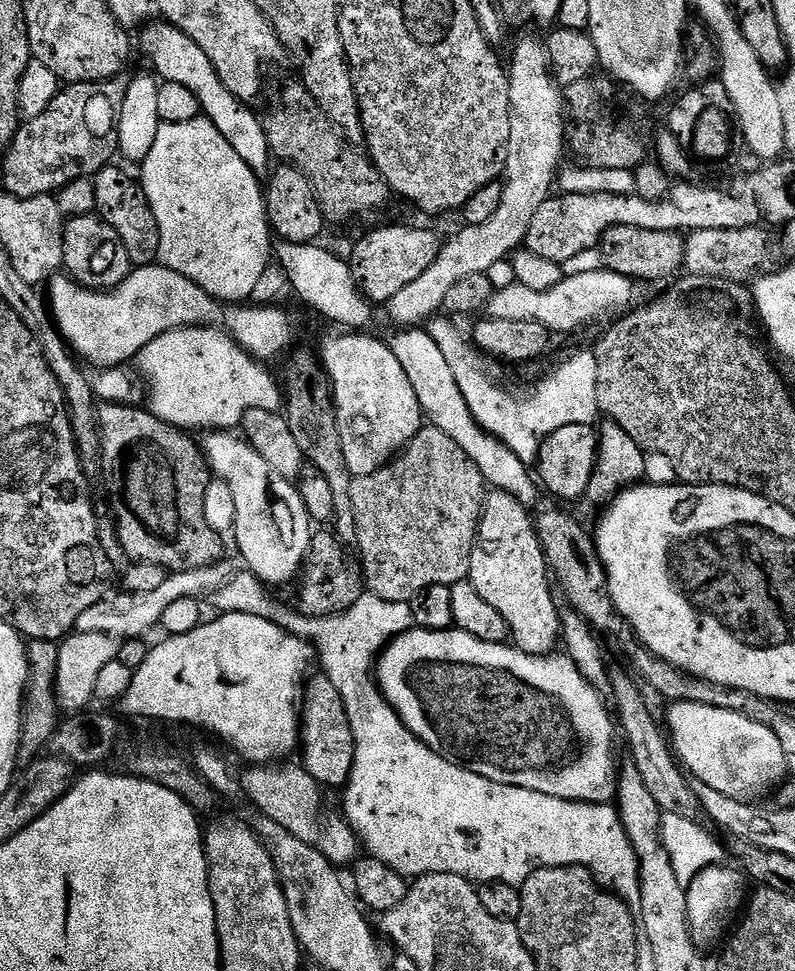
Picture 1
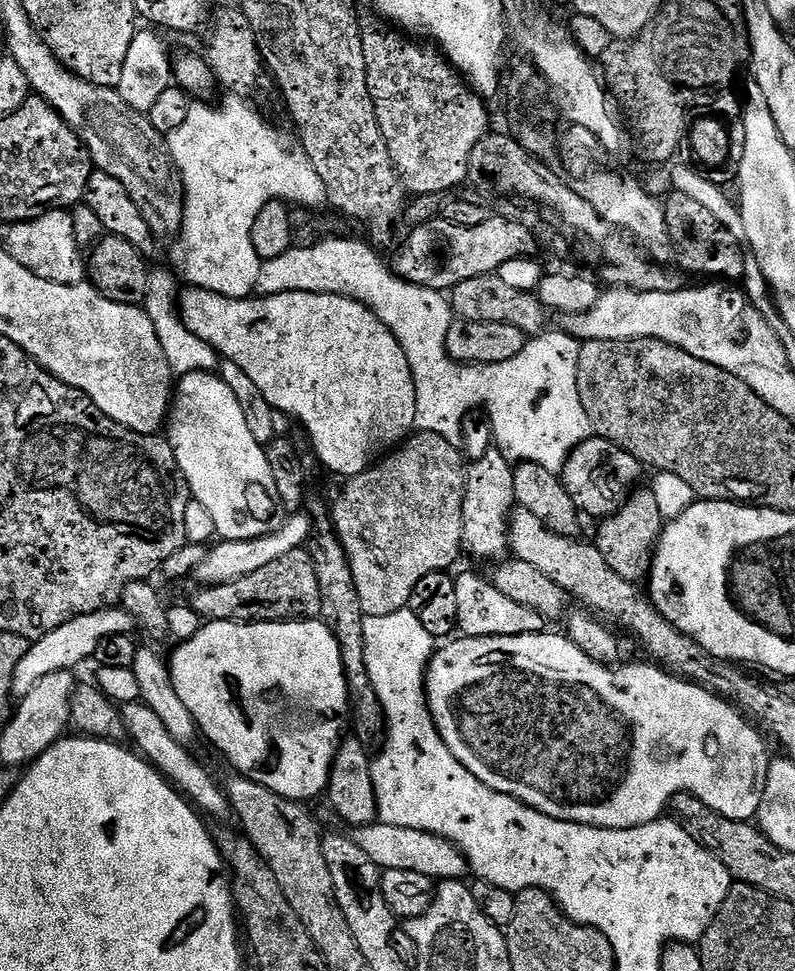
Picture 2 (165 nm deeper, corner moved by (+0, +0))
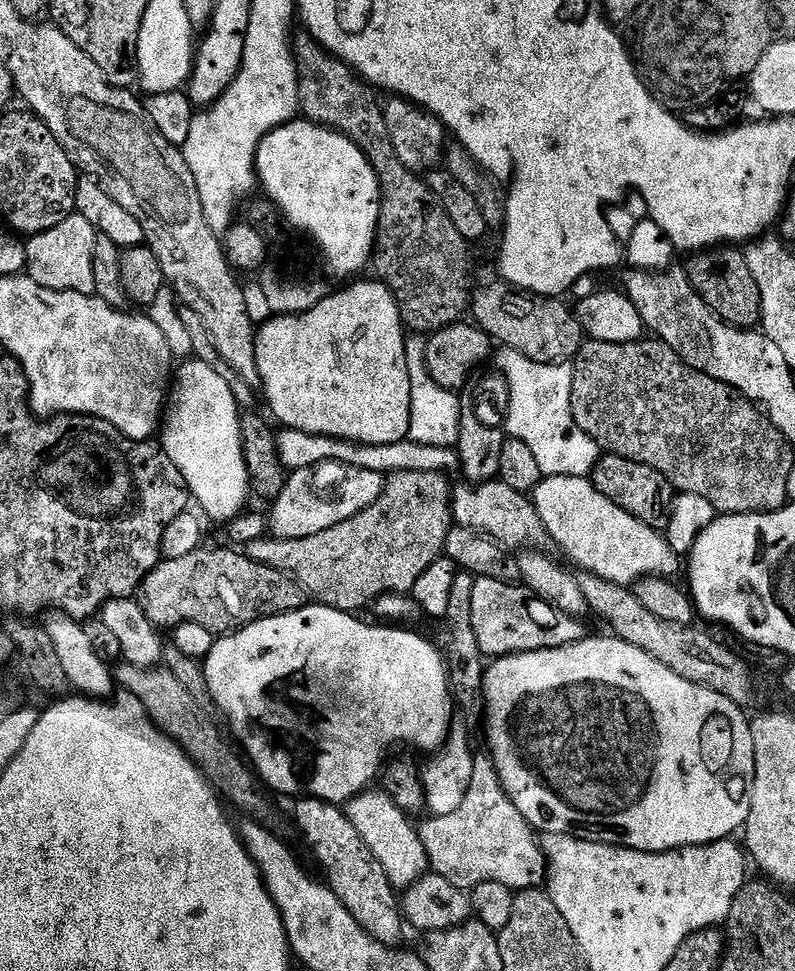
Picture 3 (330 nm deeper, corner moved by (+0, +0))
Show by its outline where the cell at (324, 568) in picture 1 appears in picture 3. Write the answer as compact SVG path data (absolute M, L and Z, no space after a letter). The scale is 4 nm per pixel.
M201 546L182 558L161 559L156 568L146 574L139 584L138 599L146 618L150 618L157 629L175 630L179 624L197 624L206 626L209 634L224 634L229 630L243 628L246 624L253 624L255 620L281 616L305 607L306 593L297 580L270 566L254 562L235 547L219 547Z

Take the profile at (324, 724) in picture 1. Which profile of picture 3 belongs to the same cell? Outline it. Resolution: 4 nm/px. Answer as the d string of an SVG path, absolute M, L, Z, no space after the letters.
M372 786L358 793L352 800L343 805L346 818L354 825L354 830L362 837L362 842L370 846L370 854L378 858L378 866L386 870L386 878L390 878L392 887L397 890L408 888L418 878L429 871L426 846L422 846L422 838L417 825L411 824L409 813L394 806L394 798L379 787Z

